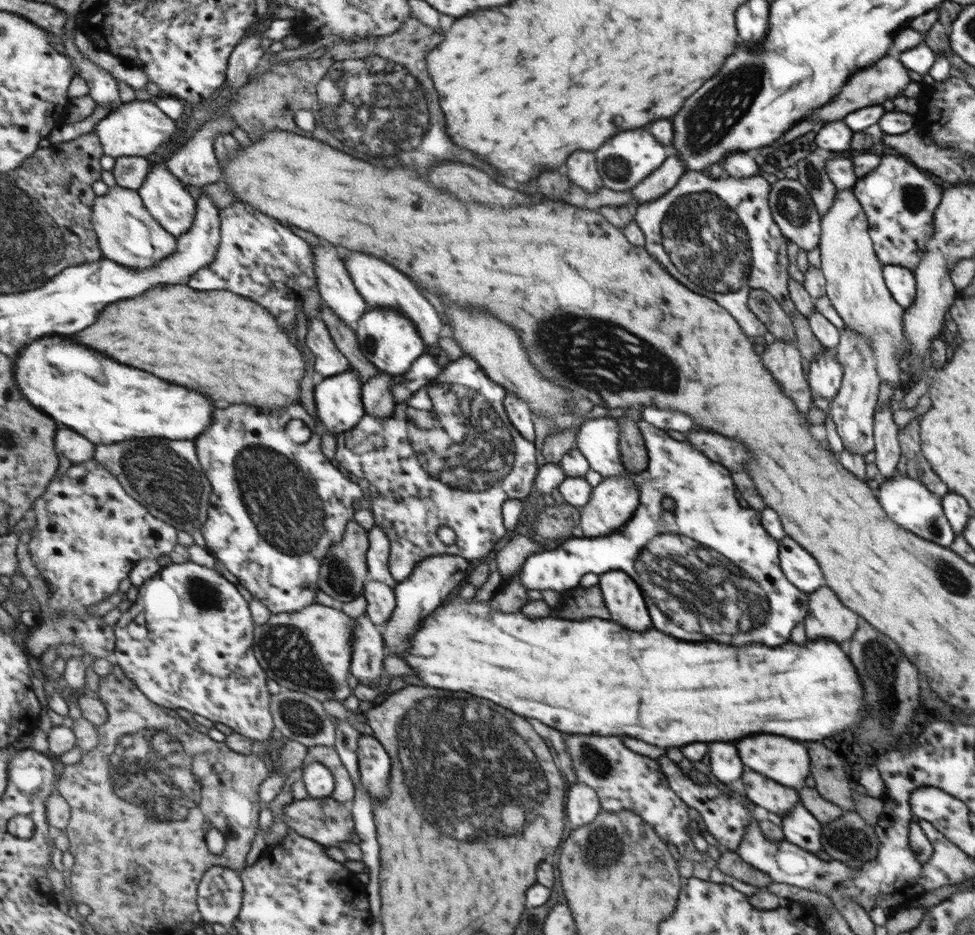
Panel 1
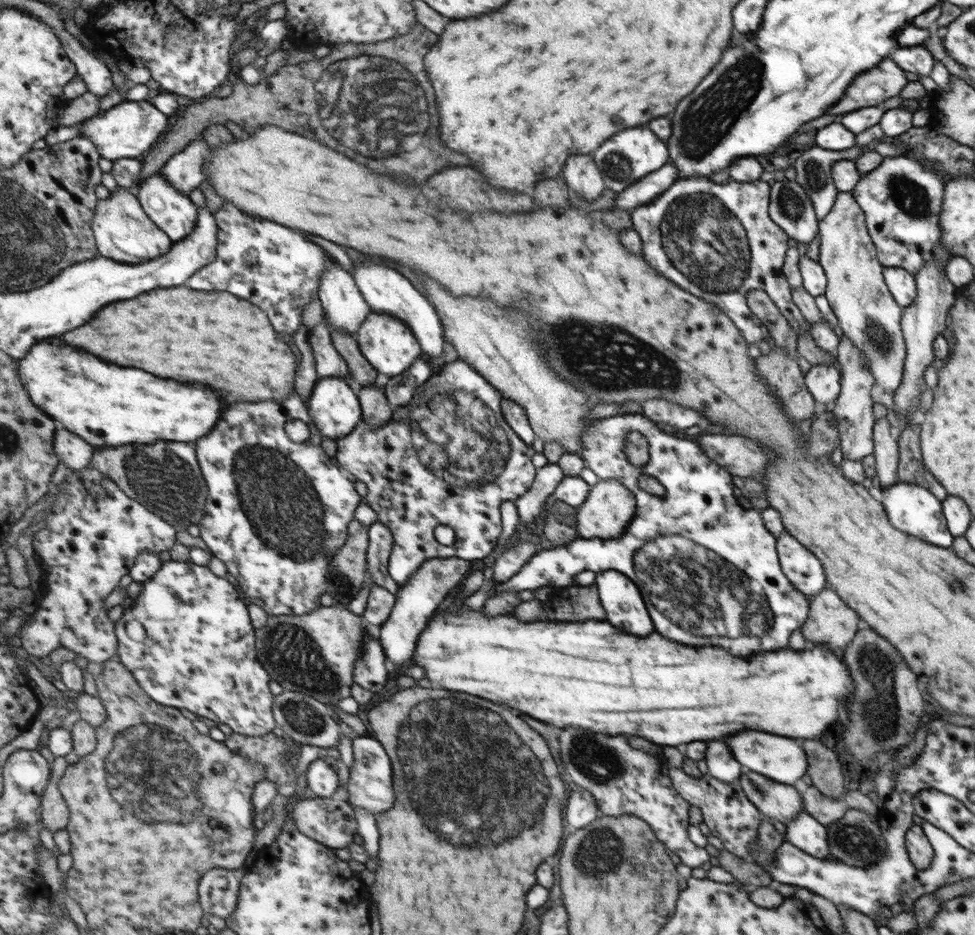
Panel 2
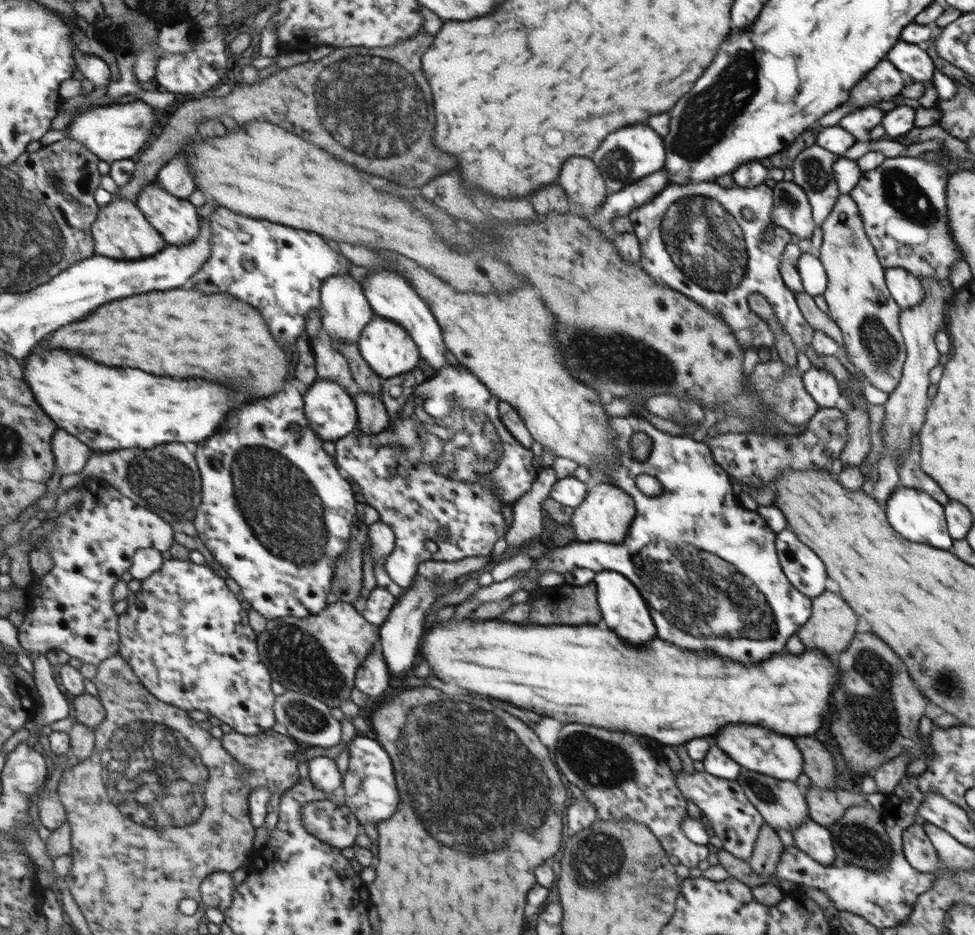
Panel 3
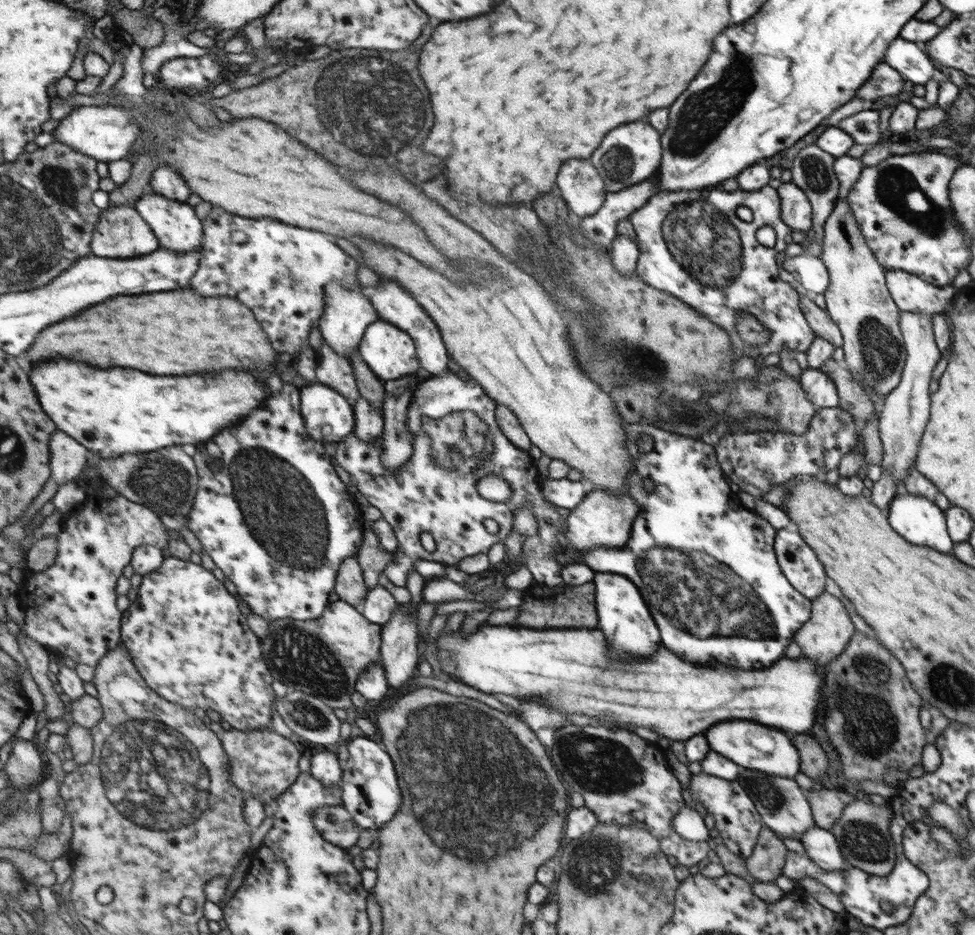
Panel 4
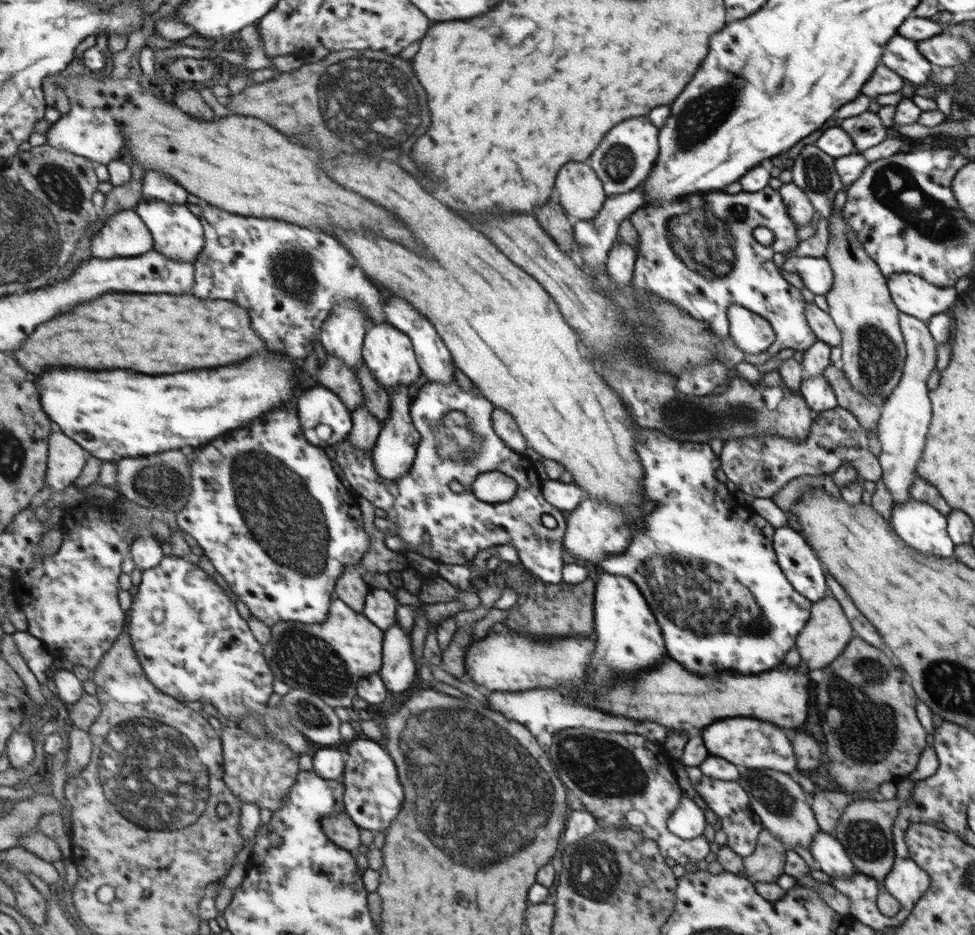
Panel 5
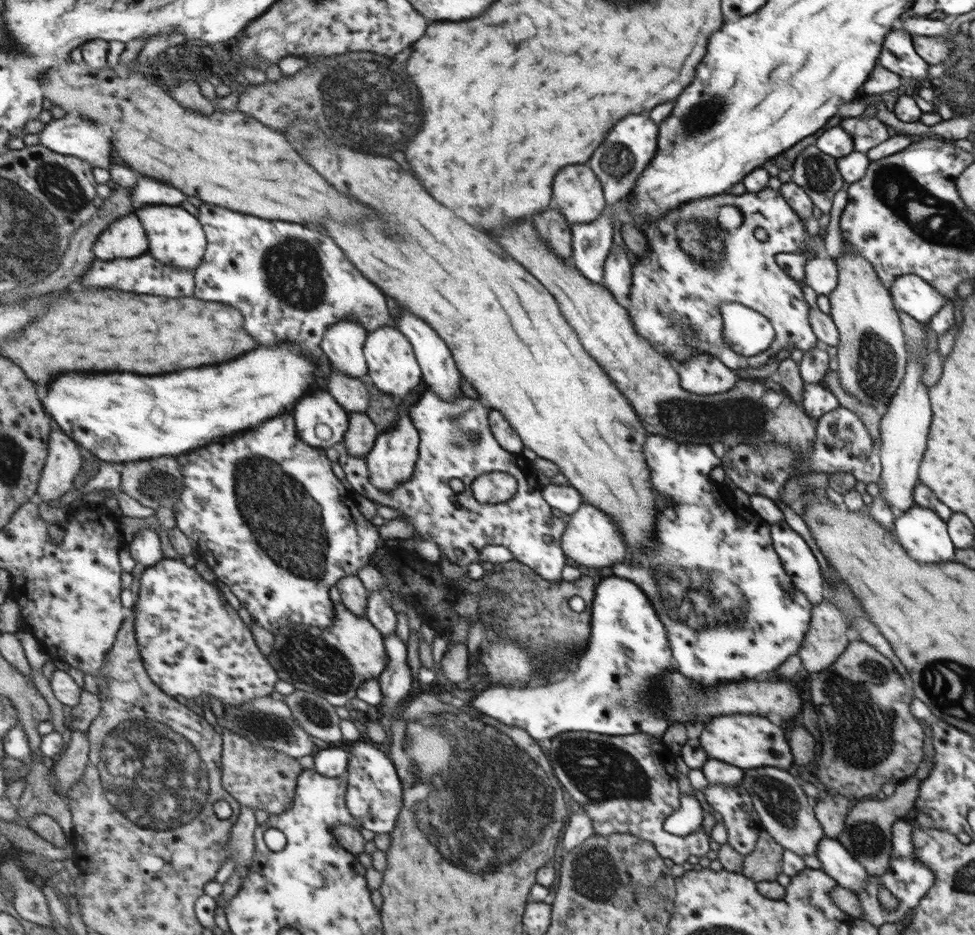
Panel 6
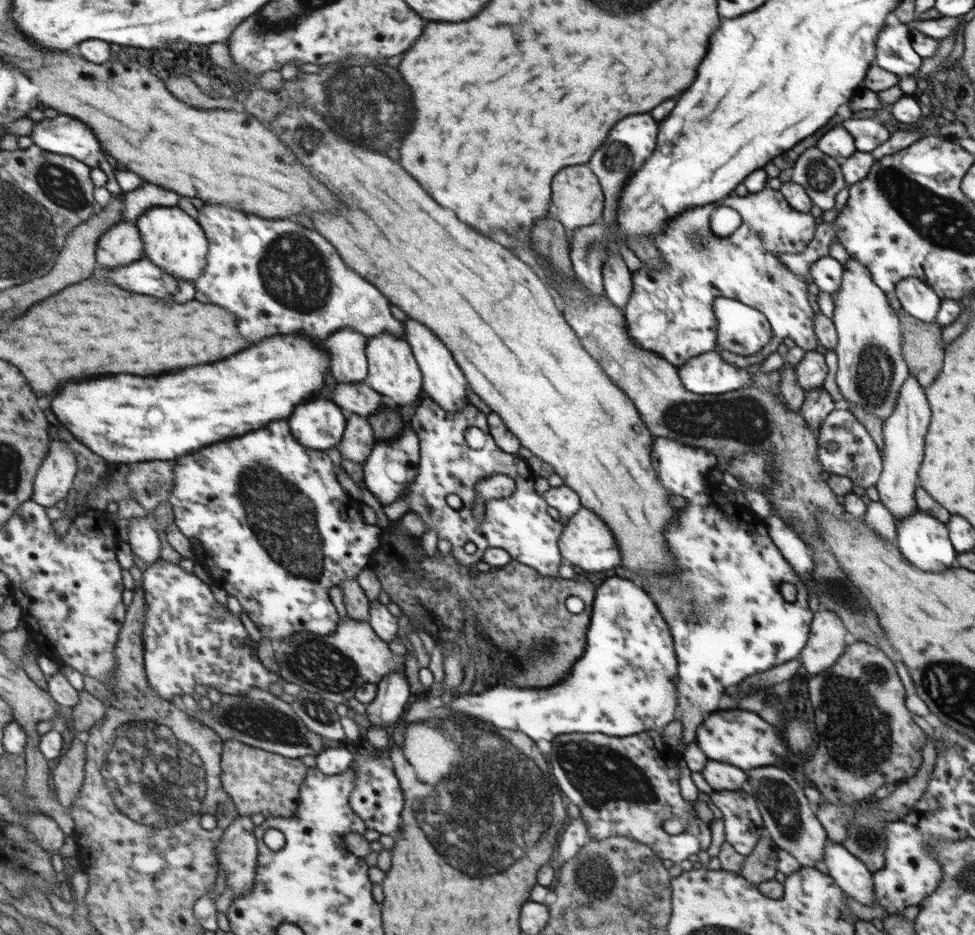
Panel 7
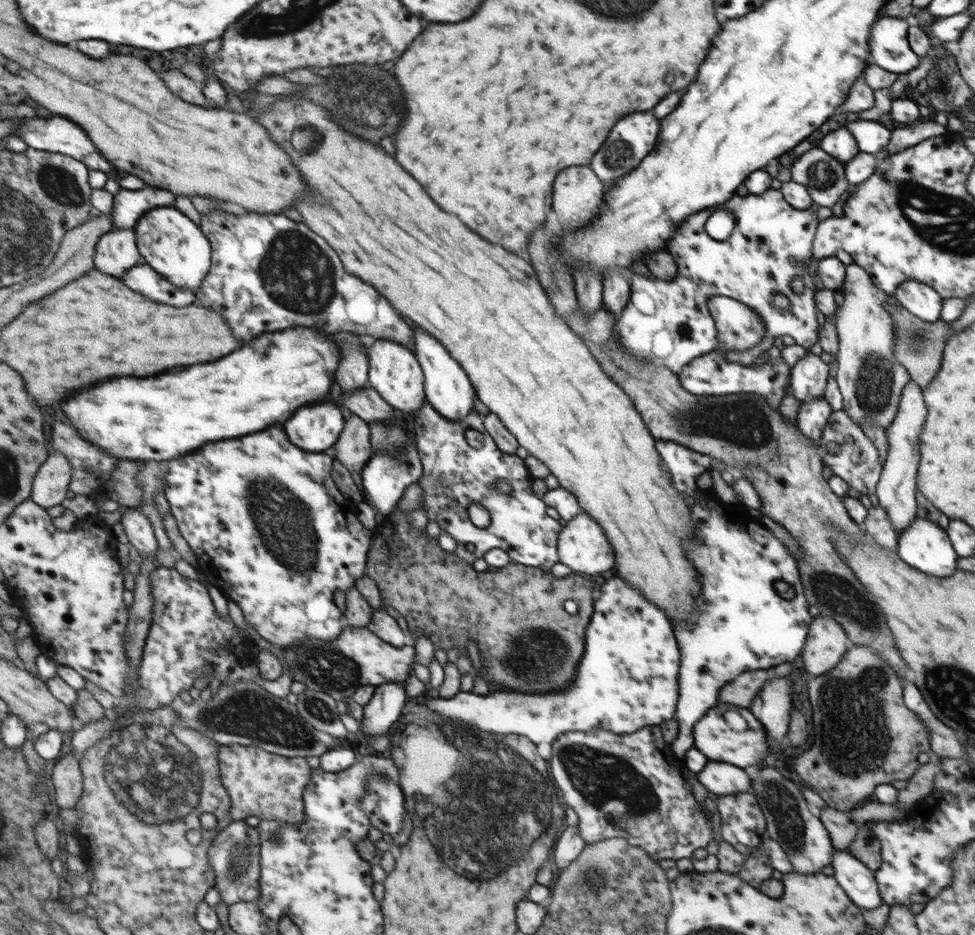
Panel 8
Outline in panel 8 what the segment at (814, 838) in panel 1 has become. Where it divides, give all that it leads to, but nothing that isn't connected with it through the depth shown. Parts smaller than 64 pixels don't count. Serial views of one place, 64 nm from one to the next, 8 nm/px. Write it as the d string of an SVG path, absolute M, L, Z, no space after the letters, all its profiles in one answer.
M834 848L831 865L835 879L861 909L872 910L883 904L875 871L854 854Z

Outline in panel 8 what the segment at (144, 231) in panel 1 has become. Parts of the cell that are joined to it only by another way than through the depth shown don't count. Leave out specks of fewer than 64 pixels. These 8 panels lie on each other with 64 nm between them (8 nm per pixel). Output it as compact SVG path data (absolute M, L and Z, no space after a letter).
M114 229L101 238L97 250L96 266L112 276L124 276L145 262L136 229Z

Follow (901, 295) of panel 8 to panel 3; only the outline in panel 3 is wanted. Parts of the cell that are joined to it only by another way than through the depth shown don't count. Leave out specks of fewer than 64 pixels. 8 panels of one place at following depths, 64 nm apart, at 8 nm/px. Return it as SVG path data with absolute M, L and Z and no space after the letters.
M902 268L886 269L886 283L892 298L902 308L919 306L927 298L922 280Z

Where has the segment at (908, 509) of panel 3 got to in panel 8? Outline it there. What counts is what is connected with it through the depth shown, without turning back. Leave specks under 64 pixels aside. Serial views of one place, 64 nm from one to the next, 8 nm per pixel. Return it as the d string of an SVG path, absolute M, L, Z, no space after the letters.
M916 518L906 531L899 534L899 557L932 576L950 576L959 560L947 531L935 521Z

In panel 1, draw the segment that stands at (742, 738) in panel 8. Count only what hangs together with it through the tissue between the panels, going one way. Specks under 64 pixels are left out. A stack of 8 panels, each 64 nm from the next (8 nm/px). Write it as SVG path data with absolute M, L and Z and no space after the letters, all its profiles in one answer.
M756 734L756 736L748 736L744 740L738 740L736 746L738 746L738 754L740 754L742 762L748 768L752 768L754 772L764 772L764 776L768 776L784 786L790 788L800 786L811 774L808 750L790 738L772 736L772 734Z

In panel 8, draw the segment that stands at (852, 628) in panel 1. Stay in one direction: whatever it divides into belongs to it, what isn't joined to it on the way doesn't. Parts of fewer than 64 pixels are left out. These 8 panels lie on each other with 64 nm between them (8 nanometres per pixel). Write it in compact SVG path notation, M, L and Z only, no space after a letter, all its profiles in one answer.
M818 616L811 627L802 662L806 671L819 678L832 671L847 656L847 631L830 616Z

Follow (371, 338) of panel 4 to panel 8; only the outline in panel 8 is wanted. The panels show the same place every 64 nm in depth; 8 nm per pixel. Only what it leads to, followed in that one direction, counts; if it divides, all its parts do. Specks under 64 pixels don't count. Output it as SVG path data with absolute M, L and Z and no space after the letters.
M376 339L368 345L367 357L369 360L368 386L376 389L380 396L387 400L398 415L413 416L420 414L426 405L427 396L424 396L425 377L420 365L416 362L415 353L411 349L398 344L396 341Z

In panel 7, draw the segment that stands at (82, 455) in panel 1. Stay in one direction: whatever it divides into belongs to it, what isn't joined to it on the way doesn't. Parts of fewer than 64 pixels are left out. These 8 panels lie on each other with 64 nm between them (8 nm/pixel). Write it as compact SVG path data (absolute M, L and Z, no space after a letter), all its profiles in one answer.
M59 434L37 476L34 499L45 507L56 506L75 488L78 473L78 455Z

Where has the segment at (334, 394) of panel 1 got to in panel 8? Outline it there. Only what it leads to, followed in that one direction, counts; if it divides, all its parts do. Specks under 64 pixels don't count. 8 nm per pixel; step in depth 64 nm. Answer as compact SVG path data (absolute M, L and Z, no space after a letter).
M334 402L300 408L286 424L292 442L305 451L332 453L347 427L347 418L340 407Z

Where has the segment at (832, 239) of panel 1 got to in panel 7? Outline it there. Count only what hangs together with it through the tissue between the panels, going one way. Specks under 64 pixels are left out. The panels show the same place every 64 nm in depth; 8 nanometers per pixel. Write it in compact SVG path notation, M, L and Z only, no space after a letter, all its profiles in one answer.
M849 257L844 262L844 274L840 288L832 294L834 301L833 323L835 324L838 342L834 353L838 358L838 371L835 382L846 400L843 404L852 403L849 410L866 410L874 416L880 417L883 422L888 420L897 407L900 390L908 380L908 366L902 358L902 324L896 316L896 312L890 308L888 298L883 289L875 283L871 270L866 265L860 264L859 260Z

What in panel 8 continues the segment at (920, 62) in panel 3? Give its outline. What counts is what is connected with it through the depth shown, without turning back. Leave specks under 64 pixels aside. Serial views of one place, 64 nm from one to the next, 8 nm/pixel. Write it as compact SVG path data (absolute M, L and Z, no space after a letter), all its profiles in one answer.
M882 16L871 31L871 62L897 75L914 70L922 59L910 45L910 28L904 17Z

